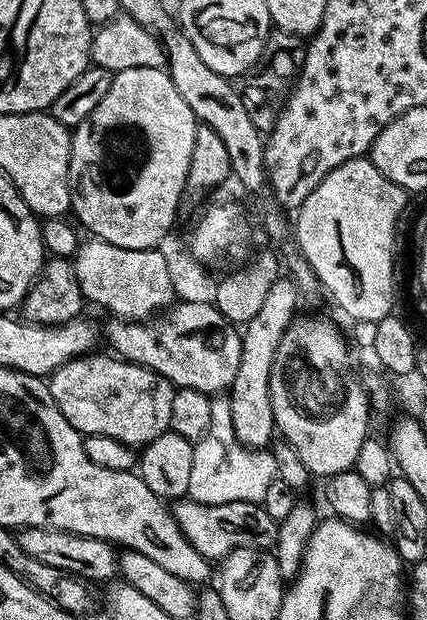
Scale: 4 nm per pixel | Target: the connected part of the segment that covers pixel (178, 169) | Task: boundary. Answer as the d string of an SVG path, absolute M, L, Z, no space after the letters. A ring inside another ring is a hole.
M139 67L117 71L112 76L112 84L106 97L98 101L94 113L86 117L86 121L79 123L72 131L72 148L70 149L70 165L68 166L68 184L72 187L71 214L80 218L79 226L88 230L89 236L110 241L110 245L118 245L122 249L146 249L151 251L161 246L160 242L168 235L168 230L176 223L176 210L180 207L180 198L185 198L188 186L188 170L190 157L194 153L194 133L198 126L196 114L182 101L178 89L174 89L174 81L168 76L164 67Z

